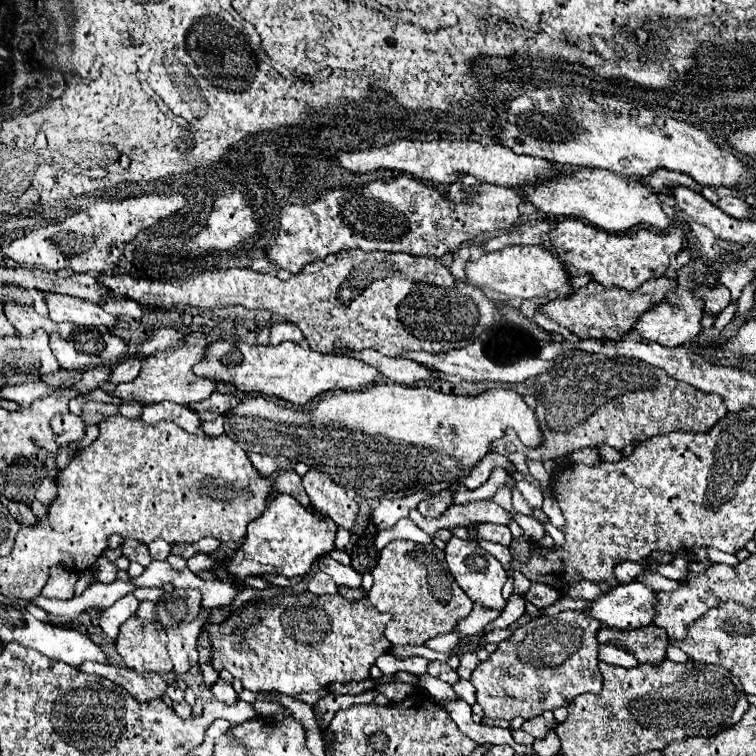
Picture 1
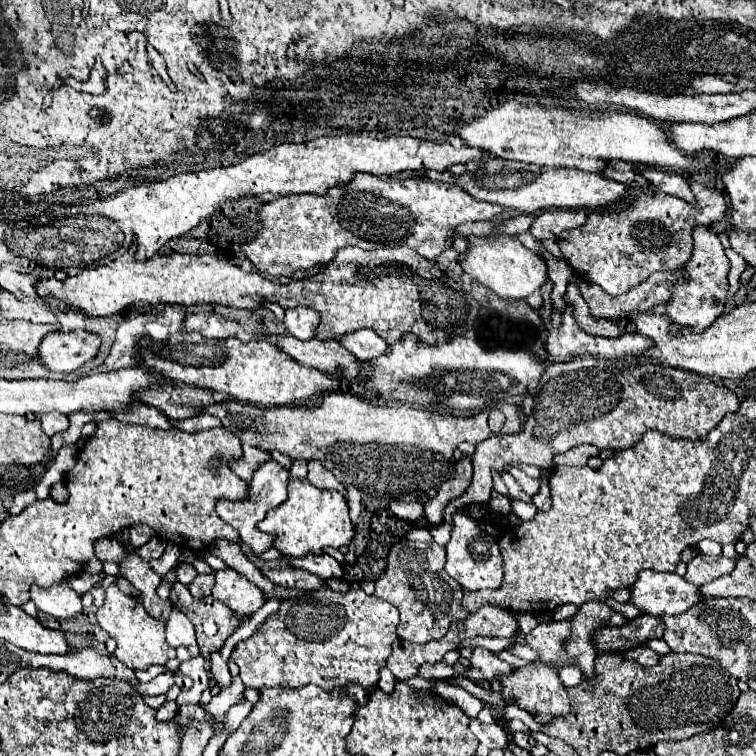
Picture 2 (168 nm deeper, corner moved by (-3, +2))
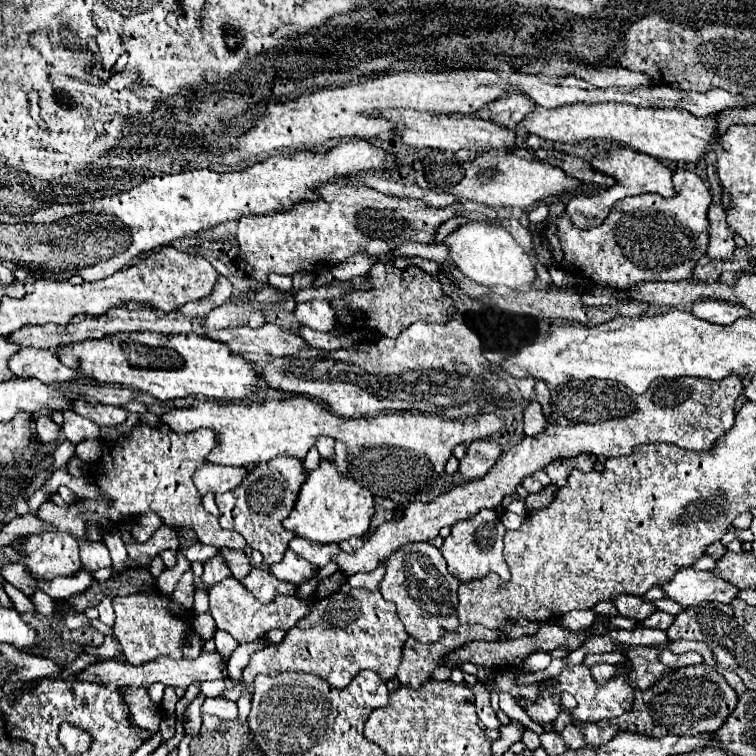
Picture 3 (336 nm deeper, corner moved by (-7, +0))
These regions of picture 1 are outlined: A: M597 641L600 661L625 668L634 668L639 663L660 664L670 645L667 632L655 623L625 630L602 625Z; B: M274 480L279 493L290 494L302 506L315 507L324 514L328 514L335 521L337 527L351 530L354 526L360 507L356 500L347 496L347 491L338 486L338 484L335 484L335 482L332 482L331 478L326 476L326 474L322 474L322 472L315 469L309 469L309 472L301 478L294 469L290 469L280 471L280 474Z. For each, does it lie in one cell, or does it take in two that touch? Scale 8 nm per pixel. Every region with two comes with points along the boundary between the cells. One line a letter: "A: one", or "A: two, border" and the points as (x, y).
A: two, border (600, 644), (609, 643), (616, 645), (628, 651), (639, 662)
B: two, border (302, 478), (302, 486), (312, 506)

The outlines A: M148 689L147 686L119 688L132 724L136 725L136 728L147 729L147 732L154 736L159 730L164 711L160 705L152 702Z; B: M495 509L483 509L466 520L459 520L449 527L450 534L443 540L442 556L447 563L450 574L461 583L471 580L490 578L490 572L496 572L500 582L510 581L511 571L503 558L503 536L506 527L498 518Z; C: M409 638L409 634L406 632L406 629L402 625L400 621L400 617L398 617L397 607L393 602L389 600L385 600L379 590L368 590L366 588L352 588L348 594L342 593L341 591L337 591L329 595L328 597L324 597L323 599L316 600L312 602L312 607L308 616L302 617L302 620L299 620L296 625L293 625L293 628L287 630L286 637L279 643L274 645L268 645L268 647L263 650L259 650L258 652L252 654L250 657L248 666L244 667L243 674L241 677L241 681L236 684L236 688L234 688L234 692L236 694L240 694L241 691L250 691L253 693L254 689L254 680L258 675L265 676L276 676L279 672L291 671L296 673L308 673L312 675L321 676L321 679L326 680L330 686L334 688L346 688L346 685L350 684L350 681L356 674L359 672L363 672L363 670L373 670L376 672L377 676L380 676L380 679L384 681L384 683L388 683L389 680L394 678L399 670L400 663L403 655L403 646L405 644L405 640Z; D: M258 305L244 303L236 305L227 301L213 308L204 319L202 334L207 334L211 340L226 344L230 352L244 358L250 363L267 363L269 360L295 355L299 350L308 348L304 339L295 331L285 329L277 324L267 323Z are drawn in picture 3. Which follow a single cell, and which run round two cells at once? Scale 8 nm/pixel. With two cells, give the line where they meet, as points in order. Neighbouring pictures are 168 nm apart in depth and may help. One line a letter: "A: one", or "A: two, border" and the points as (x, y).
A: one
B: one
C: one
D: two, border (267, 323), (255, 327), (247, 325), (227, 327), (221, 330), (210, 330), (206, 333)

